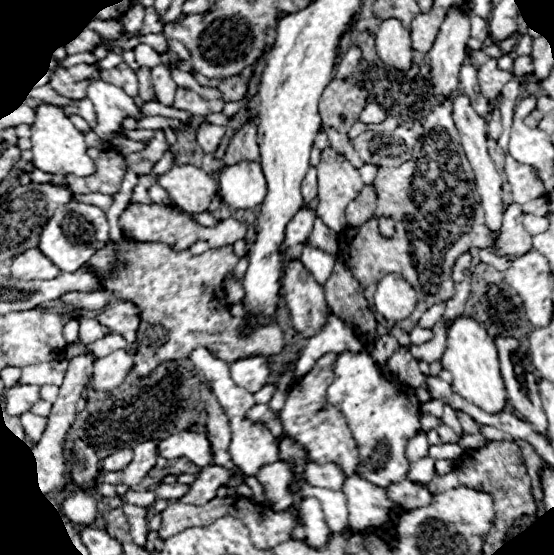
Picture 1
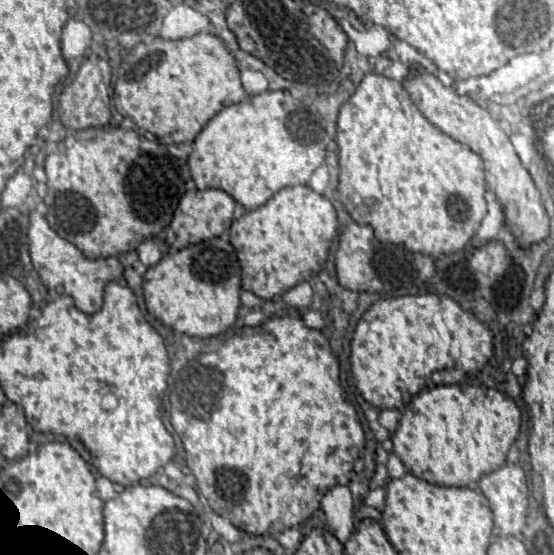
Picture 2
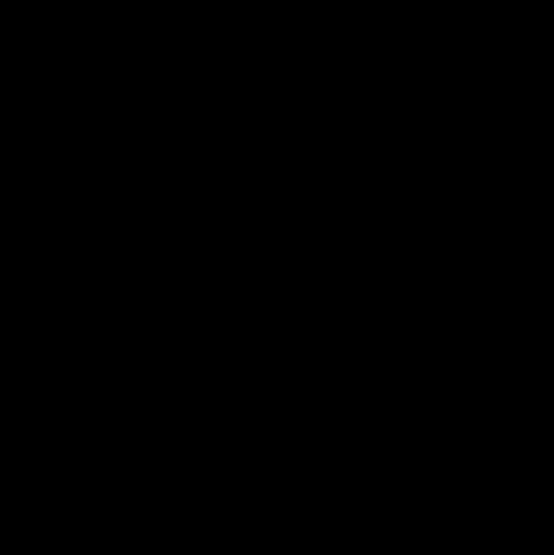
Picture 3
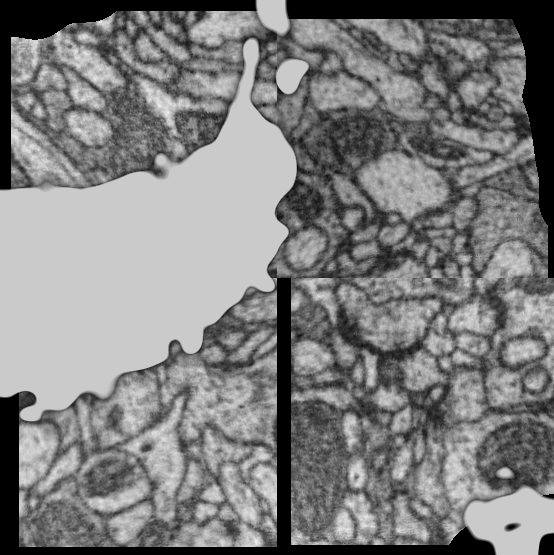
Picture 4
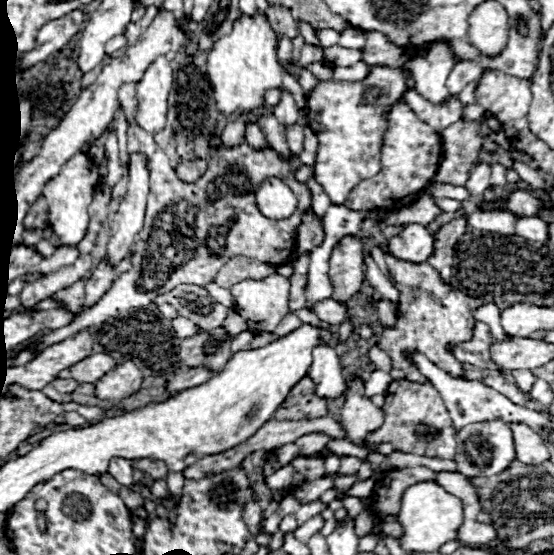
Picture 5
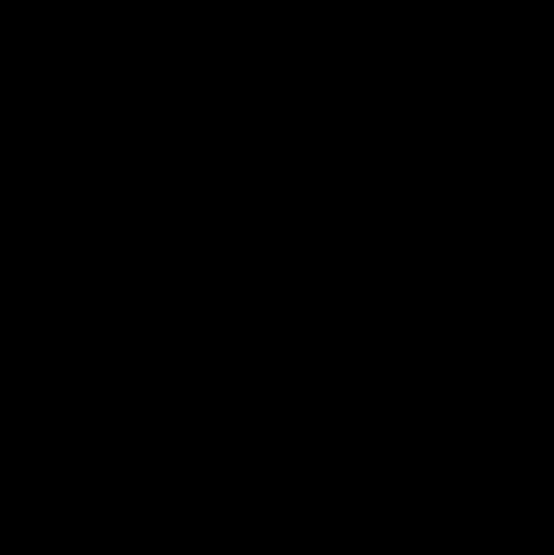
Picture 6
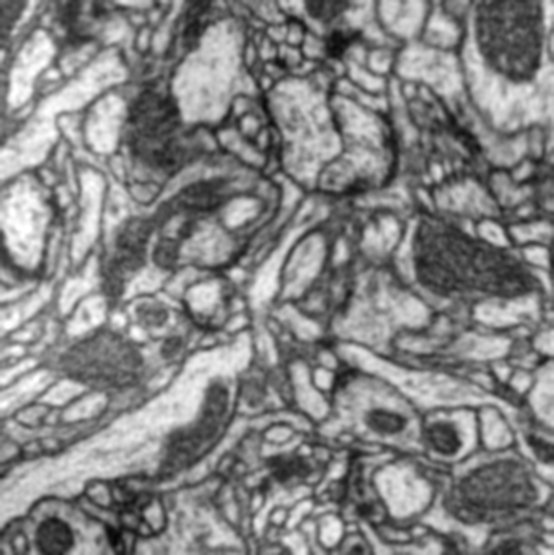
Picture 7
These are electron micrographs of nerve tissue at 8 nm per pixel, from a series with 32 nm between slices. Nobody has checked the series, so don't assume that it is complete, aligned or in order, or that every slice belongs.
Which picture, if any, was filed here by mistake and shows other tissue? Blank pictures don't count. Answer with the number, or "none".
2

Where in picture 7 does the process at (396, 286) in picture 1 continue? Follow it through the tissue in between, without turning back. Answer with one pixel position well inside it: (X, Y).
(241, 214)

